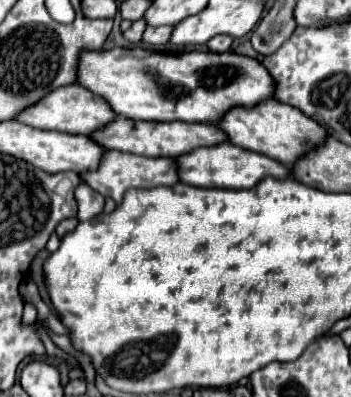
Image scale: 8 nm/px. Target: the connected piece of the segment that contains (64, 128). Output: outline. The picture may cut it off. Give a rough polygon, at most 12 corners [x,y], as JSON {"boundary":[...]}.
{"boundary":[[76,83],[50,91],[16,121],[90,135],[114,111]]}

